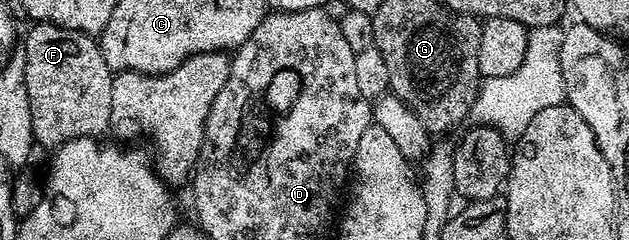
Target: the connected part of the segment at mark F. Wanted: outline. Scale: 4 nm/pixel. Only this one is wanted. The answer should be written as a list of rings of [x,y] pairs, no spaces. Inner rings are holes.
[[[40,22],[32,25],[31,35],[24,40],[21,46],[21,52],[25,56],[25,68],[23,69],[23,83],[25,84],[25,92],[29,100],[29,116],[31,117],[31,137],[36,143],[39,142],[43,146],[51,146],[50,148],[58,148],[67,142],[73,141],[74,138],[94,138],[98,139],[99,134],[108,133],[111,125],[111,108],[110,108],[110,88],[113,72],[105,64],[105,56],[101,52],[98,41],[90,34],[82,34],[76,30],[70,30],[64,26],[55,26],[52,22]]]

